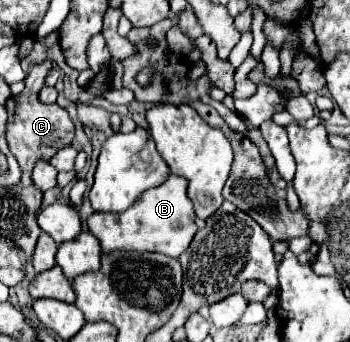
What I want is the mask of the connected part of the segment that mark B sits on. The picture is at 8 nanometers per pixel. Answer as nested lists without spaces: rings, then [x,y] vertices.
[[[170,174],[160,188],[144,192],[144,196],[132,208],[128,208],[128,212],[122,212],[120,216],[94,212],[88,218],[88,230],[100,240],[102,250],[106,254],[116,250],[134,250],[134,252],[160,252],[178,258],[188,248],[192,236],[196,234],[194,224],[196,216],[192,202],[188,200],[186,188],[188,182],[184,178]]]

